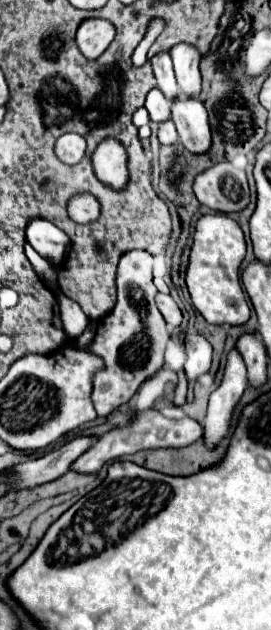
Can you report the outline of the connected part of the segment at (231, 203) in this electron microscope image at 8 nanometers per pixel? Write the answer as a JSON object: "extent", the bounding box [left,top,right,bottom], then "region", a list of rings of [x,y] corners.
{"extent":[194,162,250,214],"region":[[[220,162],[196,176],[194,194],[200,204],[222,214],[240,212],[250,202],[246,172],[234,168],[230,162]]]}

